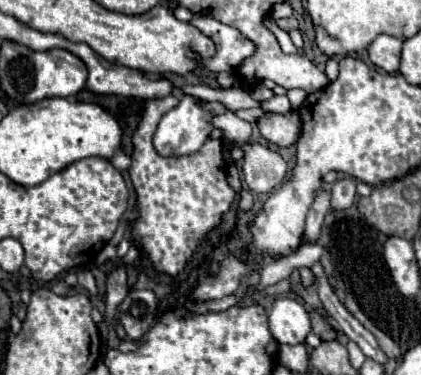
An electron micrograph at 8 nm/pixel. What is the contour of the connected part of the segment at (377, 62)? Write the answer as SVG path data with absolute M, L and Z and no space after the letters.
M380 34L368 46L368 56L374 66L392 74L392 72L398 72L398 66L400 66L400 46L402 46L402 40L388 34Z

